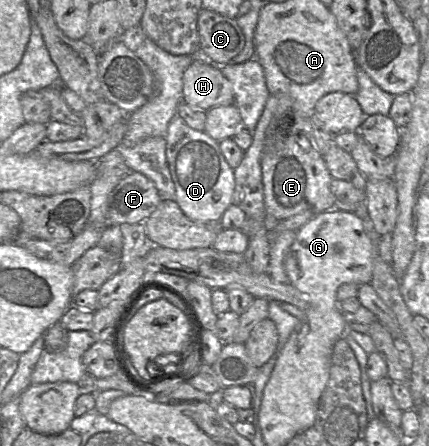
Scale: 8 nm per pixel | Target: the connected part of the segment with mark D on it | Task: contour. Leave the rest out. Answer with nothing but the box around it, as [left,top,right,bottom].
[166,115,235,223]

